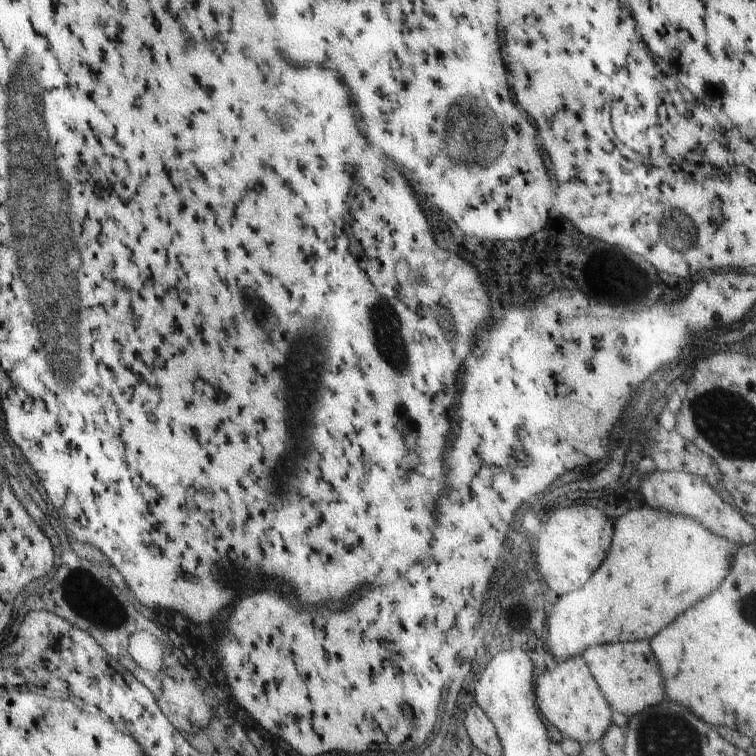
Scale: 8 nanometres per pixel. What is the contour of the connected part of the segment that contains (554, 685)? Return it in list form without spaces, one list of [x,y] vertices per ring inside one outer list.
[[[581,655],[557,662],[549,672],[544,670],[534,680],[534,701],[539,714],[559,730],[565,740],[576,740],[581,746],[598,741],[612,725],[611,709]]]

